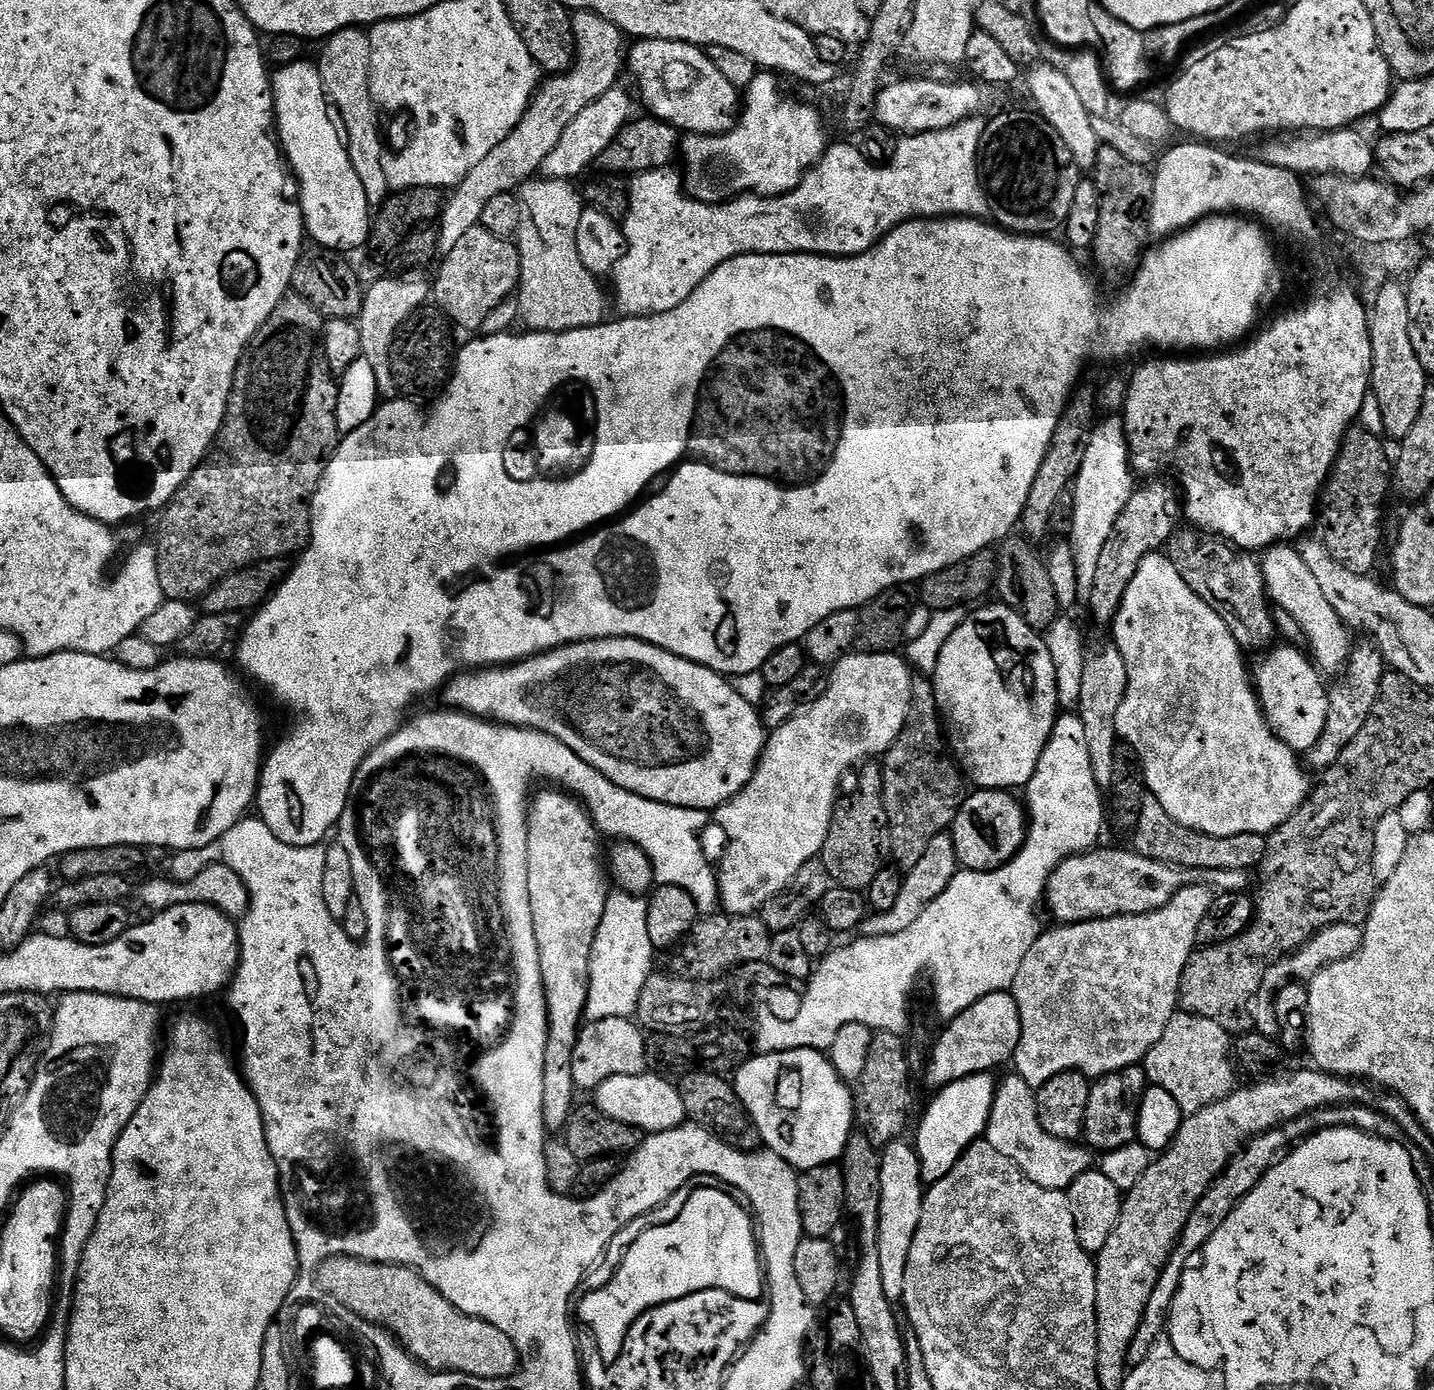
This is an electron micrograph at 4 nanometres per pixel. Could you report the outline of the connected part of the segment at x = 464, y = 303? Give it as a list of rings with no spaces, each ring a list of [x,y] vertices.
[[[477,226],[462,234],[458,246],[454,246],[443,259],[439,261],[436,284],[434,280],[434,304],[457,329],[478,330],[490,313],[519,289],[519,247],[512,240],[490,234],[485,228]]]

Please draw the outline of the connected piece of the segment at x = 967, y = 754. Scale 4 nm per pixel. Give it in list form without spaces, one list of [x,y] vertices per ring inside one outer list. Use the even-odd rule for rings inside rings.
[[[999,602],[987,604],[980,606],[985,606],[985,608],[977,607],[975,610],[972,610],[977,610],[977,612],[969,611],[958,626],[958,630],[954,630],[954,634],[950,634],[949,640],[946,641],[946,646],[942,646],[942,654],[938,658],[938,666],[936,667],[934,677],[936,704],[940,707],[942,720],[946,725],[947,743],[950,745],[963,775],[971,783],[973,780],[976,783],[975,787],[980,790],[1016,790],[1019,784],[1020,787],[1027,786],[1030,782],[1030,778],[1036,773],[1036,767],[1040,765],[1042,750],[1046,750],[1048,739],[1052,737],[1058,709],[1060,708],[1060,699],[1056,689],[1056,671],[1054,670],[1054,662],[1048,653],[1046,642],[1042,639],[1041,633],[1037,629],[1031,628],[1017,612],[1010,610],[1005,604]]]

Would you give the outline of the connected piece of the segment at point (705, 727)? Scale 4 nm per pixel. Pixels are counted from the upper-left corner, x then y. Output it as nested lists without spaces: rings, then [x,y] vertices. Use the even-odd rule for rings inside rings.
[[[629,636],[618,638],[606,638],[605,640],[583,640],[577,644],[564,644],[561,648],[552,648],[548,652],[542,652],[529,658],[529,660],[517,660],[515,664],[505,664],[495,668],[481,668],[479,670],[465,670],[459,676],[452,677],[443,689],[442,697],[449,709],[458,712],[467,712],[470,716],[478,716],[481,720],[491,720],[498,724],[507,724],[509,728],[533,728],[539,732],[550,734],[558,738],[582,762],[594,766],[614,786],[622,790],[630,790],[647,800],[658,803],[666,803],[674,807],[697,808],[715,810],[721,804],[726,803],[730,797],[736,796],[748,785],[754,774],[756,764],[764,752],[766,729],[761,713],[757,705],[746,702],[742,694],[732,689],[731,683],[720,673],[710,670],[701,664],[690,662],[681,656],[675,656],[673,652],[662,650],[653,644],[647,644],[645,640],[632,640]]]

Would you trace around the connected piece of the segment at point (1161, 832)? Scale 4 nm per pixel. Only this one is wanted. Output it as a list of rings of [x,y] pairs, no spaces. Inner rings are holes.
[[[1144,794],[1141,798],[1141,816],[1134,825],[1136,831],[1135,851],[1141,856],[1174,864],[1177,868],[1198,868],[1204,872],[1210,870],[1242,870],[1251,873],[1259,869],[1266,858],[1268,836],[1258,834],[1230,834],[1229,836],[1211,836],[1196,832],[1179,824],[1151,794]]]

